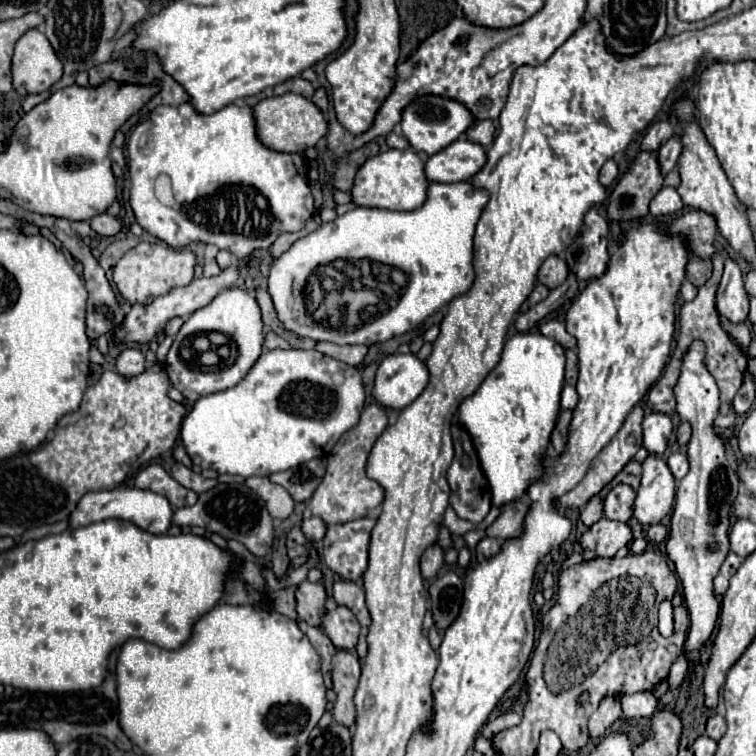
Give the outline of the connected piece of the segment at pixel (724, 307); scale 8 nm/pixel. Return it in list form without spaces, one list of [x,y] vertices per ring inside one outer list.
[[[726,258],[724,262],[724,276],[716,292],[716,306],[718,312],[724,314],[732,324],[748,320],[748,296],[744,292],[742,272],[732,258]]]

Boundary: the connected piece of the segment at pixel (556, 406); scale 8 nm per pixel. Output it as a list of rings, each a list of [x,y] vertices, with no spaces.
[[[540,332],[514,334],[502,350],[498,366],[486,376],[482,386],[460,404],[460,422],[472,436],[482,470],[492,488],[492,504],[502,506],[510,500],[518,500],[530,488],[530,480],[538,480],[538,456],[546,456],[550,444],[550,432],[560,416],[560,396],[564,386],[564,350],[552,338]]]

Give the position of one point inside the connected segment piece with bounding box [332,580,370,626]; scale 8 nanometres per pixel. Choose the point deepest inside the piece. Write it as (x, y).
(349, 594)

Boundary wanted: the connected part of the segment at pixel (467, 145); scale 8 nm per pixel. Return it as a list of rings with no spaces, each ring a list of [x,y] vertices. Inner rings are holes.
[[[458,138],[426,160],[426,178],[430,182],[464,182],[480,172],[482,164],[486,164],[486,148]]]

